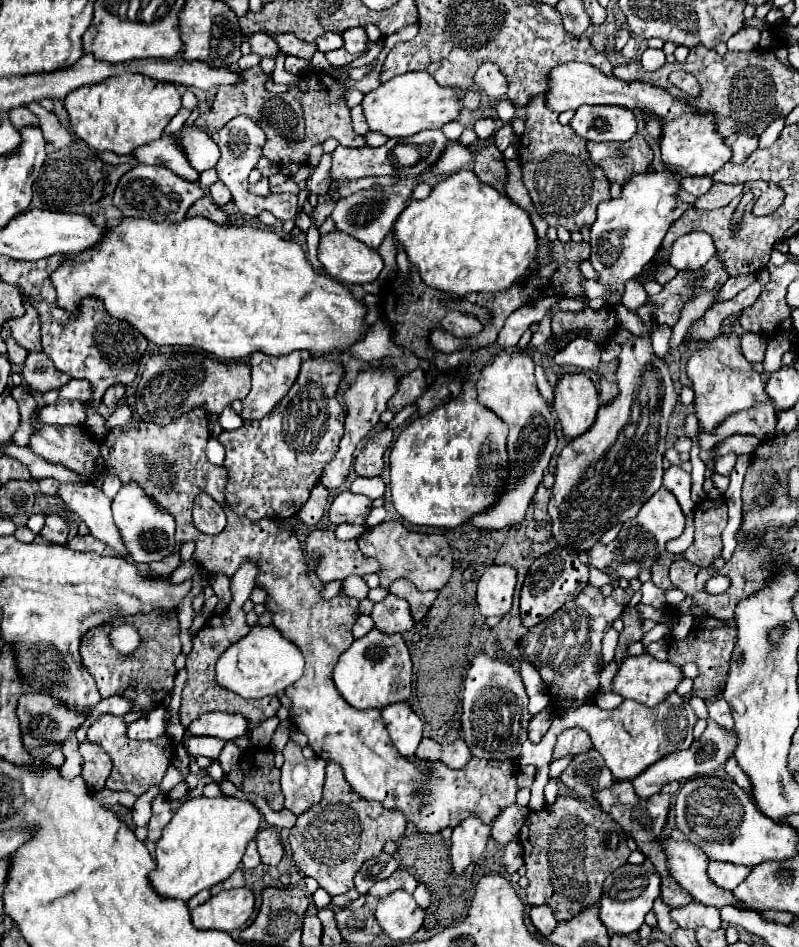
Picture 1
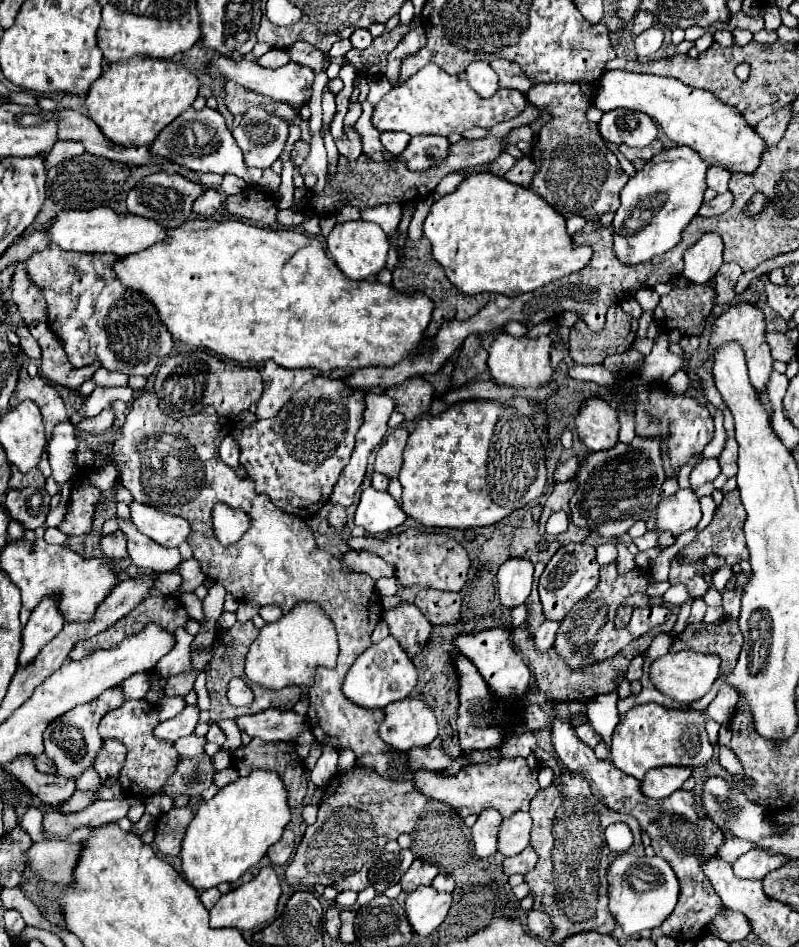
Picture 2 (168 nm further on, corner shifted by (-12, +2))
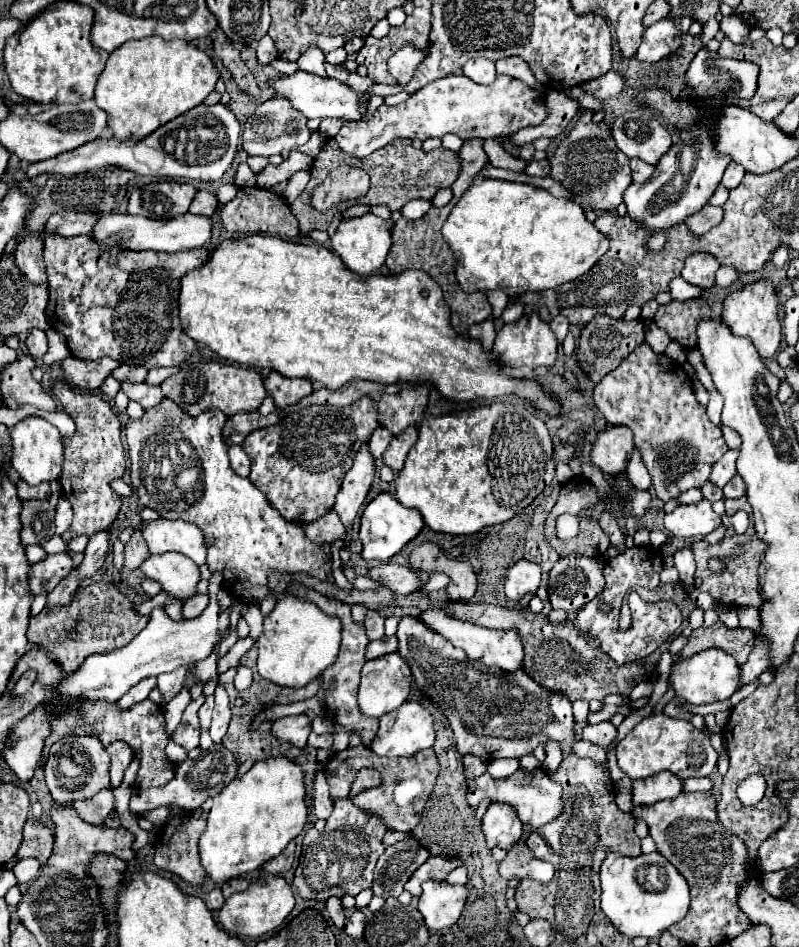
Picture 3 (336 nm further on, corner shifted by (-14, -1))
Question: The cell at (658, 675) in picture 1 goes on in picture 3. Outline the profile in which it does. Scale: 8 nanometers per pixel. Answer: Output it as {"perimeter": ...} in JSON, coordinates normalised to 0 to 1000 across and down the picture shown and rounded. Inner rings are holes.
{"perimeter":[[[891,684],[849,697],[839,707],[839,724],[844,727],[846,735],[856,737],[861,743],[889,743],[896,739],[909,739],[921,731],[921,727],[926,724],[924,712],[926,703],[919,699],[919,695],[901,684]]]}

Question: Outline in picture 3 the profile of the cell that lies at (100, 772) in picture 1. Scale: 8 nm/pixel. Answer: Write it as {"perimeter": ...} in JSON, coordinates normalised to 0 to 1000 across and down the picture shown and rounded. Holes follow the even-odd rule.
{"perimeter":[[[143,784],[133,792],[138,796],[138,826],[140,826],[140,832],[145,832],[145,830],[150,830],[153,819],[155,819],[155,813],[165,805],[168,794],[155,784]]]}

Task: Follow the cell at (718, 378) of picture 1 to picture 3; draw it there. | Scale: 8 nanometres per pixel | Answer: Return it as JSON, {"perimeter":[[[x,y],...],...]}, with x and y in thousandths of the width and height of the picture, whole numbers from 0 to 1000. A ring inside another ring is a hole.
{"perimeter":[[[951,296],[946,300],[936,300],[924,308],[916,308],[906,317],[904,327],[904,340],[919,348],[919,355],[934,355],[946,365],[954,380],[966,378],[974,372],[976,357],[979,357],[979,344],[974,338],[974,315],[971,306],[964,296]]]}

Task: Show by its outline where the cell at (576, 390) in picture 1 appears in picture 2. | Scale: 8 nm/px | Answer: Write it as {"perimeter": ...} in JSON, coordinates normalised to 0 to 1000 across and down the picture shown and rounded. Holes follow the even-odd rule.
{"perimeter":[[[736,421],[721,438],[723,461],[738,478],[761,476],[773,468],[773,438],[766,428],[751,421]]]}

